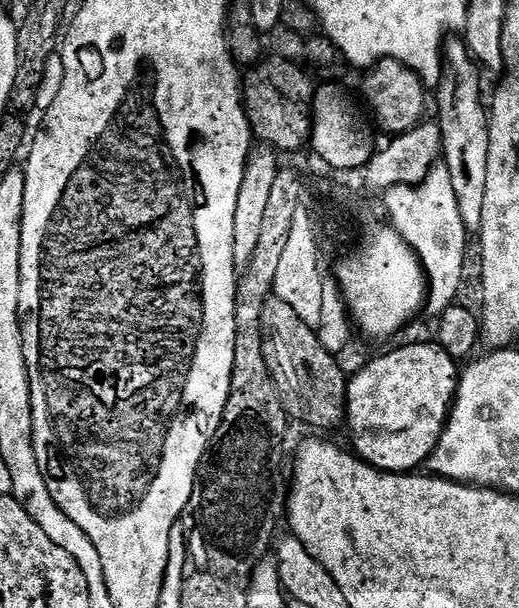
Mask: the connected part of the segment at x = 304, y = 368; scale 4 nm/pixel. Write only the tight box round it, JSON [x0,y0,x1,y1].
[262,300,348,428]

